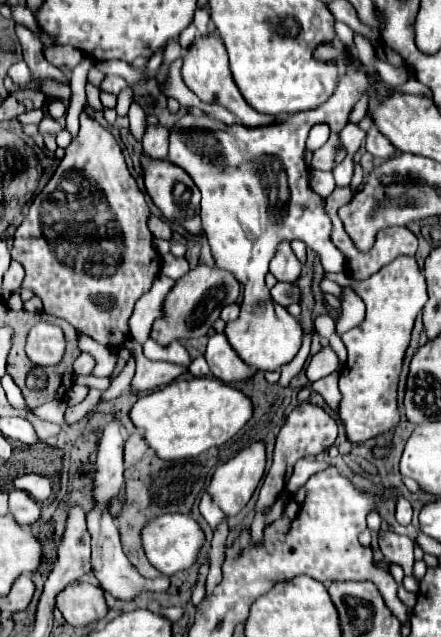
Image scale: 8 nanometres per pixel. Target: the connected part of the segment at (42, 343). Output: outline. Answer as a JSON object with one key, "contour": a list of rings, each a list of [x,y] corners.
{"contour":[[[41,322],[31,328],[25,347],[26,354],[35,366],[47,367],[59,364],[65,350],[65,334],[59,326]]]}

